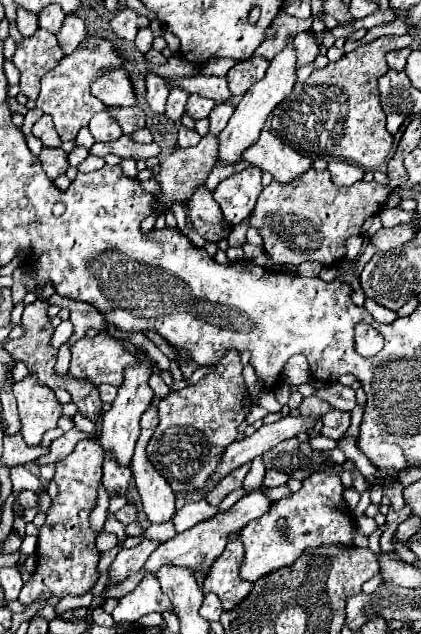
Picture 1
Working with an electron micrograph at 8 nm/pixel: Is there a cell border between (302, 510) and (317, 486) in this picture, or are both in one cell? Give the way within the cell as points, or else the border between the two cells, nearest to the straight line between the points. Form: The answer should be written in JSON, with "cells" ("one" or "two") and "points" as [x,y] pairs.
{"cells":"one","points":[[309,500]]}

